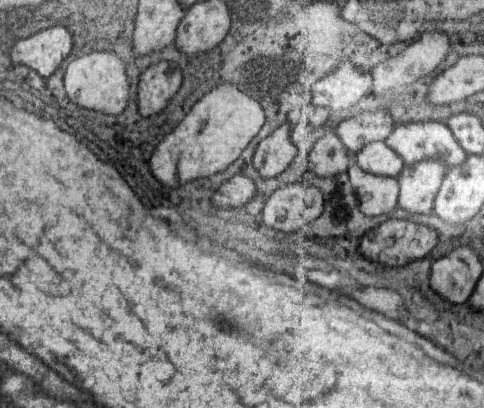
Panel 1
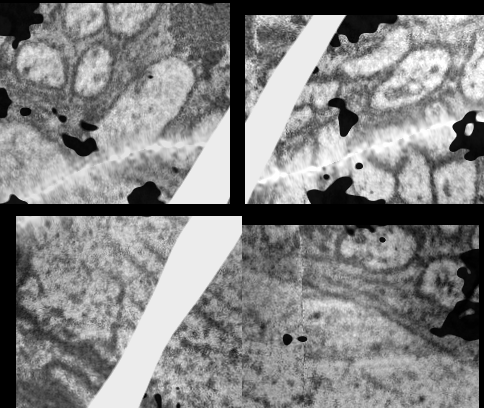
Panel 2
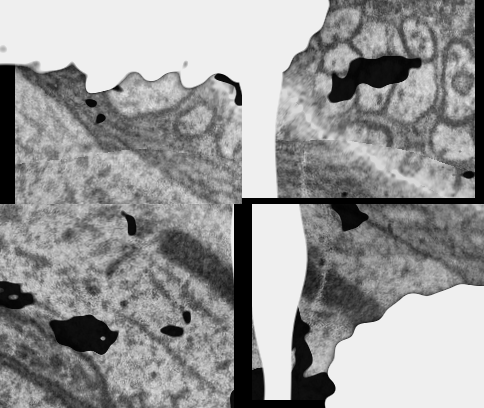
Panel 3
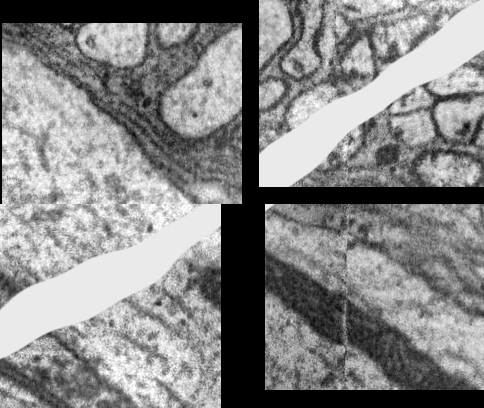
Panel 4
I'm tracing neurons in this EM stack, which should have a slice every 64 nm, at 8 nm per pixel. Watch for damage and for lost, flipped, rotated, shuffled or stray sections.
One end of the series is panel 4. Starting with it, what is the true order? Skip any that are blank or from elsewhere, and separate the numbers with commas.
4, 3, 1, 2

